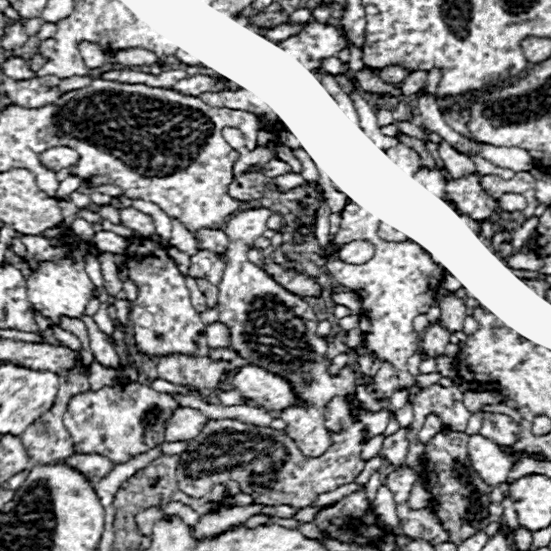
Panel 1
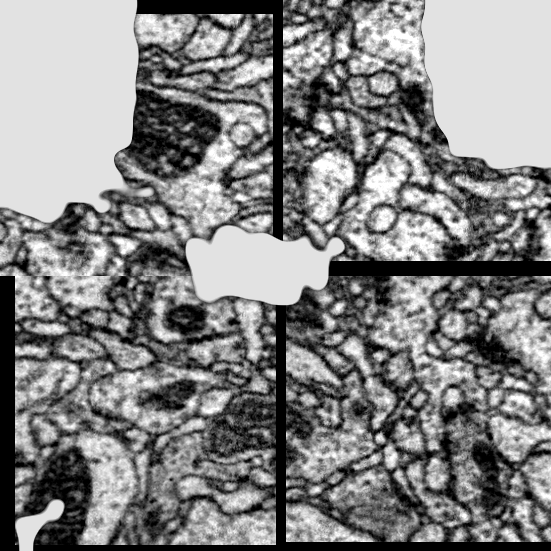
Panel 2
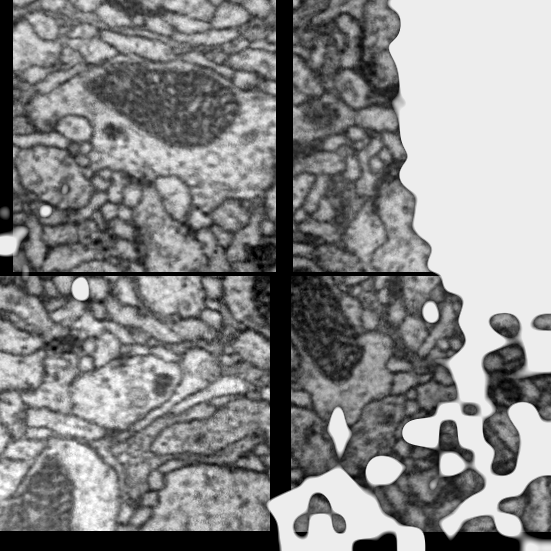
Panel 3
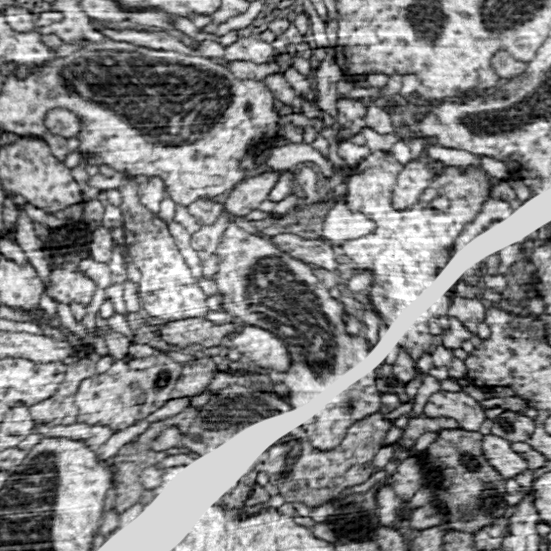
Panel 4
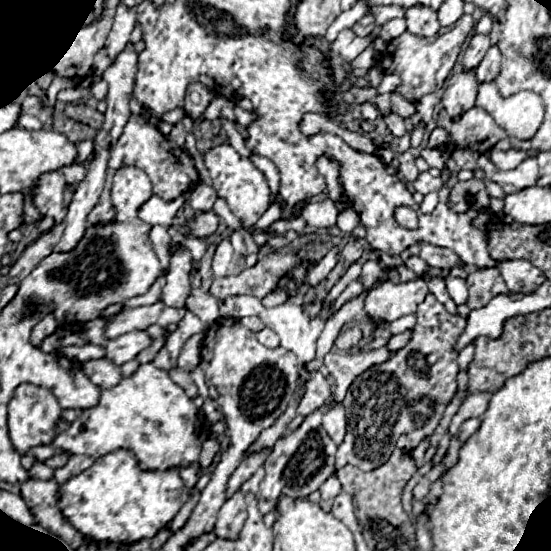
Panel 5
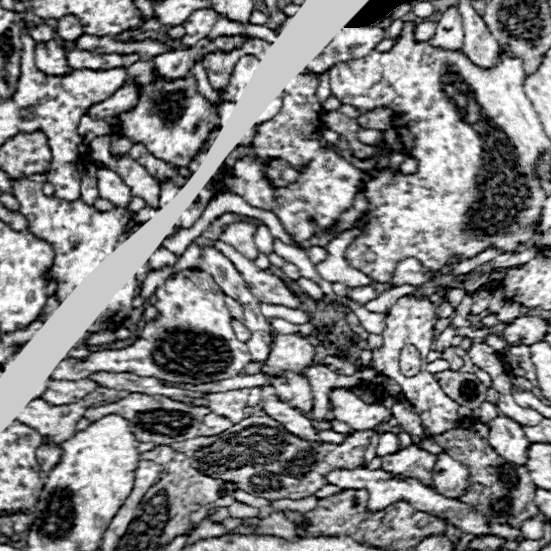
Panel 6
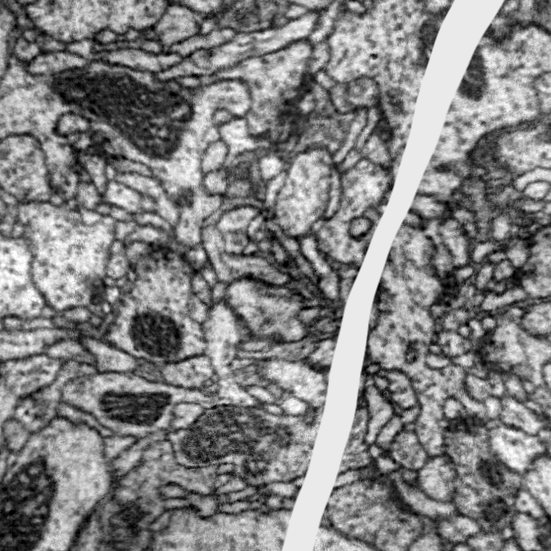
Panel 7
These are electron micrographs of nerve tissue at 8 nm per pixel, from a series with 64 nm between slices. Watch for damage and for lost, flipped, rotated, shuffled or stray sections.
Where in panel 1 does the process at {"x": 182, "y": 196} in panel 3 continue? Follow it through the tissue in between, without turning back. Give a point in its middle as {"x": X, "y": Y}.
{"x": 131, "y": 218}

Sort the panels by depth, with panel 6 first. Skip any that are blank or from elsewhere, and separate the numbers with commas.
6, 5, 7, 2, 1, 4, 3

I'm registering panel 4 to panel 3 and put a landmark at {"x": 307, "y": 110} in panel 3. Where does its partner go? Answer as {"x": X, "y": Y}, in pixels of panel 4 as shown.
{"x": 287, "y": 100}

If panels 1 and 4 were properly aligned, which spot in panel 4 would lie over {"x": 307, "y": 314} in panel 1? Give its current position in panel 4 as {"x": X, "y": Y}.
{"x": 313, "y": 282}

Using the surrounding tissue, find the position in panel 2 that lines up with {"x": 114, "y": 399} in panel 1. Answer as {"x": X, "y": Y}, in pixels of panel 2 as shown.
{"x": 139, "y": 379}

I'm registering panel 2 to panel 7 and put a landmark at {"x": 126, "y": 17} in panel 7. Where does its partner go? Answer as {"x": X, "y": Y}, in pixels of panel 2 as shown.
{"x": 148, "y": 38}

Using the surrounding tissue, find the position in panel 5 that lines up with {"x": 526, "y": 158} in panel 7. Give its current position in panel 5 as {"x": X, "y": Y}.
{"x": 312, "y": 31}

